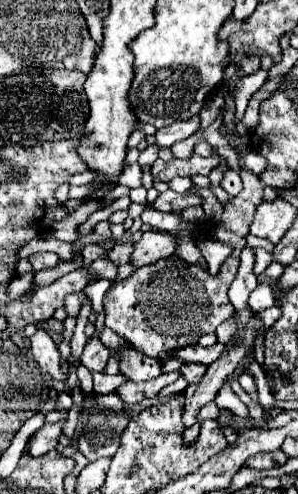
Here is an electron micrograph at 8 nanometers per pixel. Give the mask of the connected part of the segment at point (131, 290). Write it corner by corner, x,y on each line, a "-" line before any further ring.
228,257
222,263
216,277
198,265
174,263
170,259
144,265
130,277
112,283
106,291
106,327
150,357
158,357
186,345
196,345
200,335
214,333
220,323
234,315
234,305
226,293
236,271
238,259
234,257

